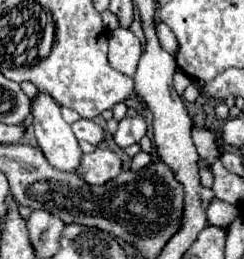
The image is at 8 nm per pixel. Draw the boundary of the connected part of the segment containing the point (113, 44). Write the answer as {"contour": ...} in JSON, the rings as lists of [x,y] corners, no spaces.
{"contour":[[[117,28],[109,32],[109,64],[127,76],[133,76],[141,56],[141,44],[137,36],[127,28]]]}

